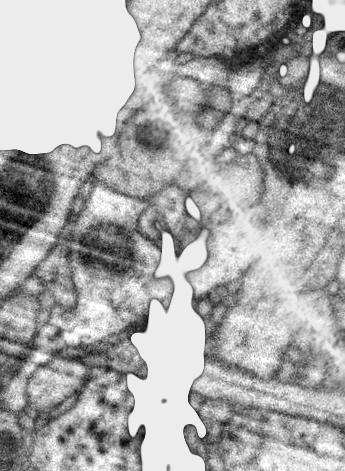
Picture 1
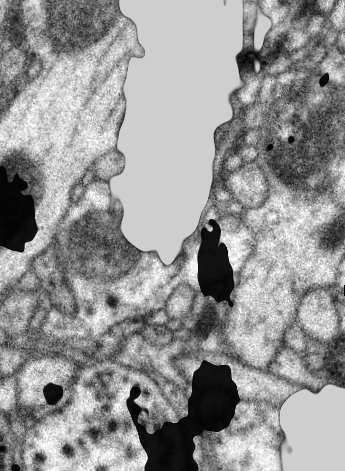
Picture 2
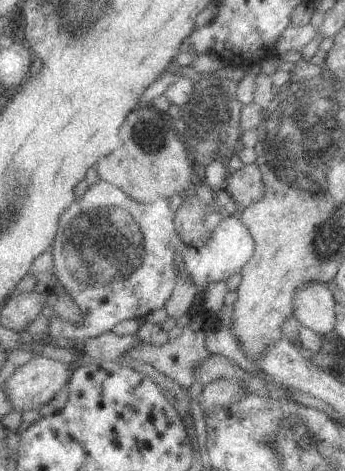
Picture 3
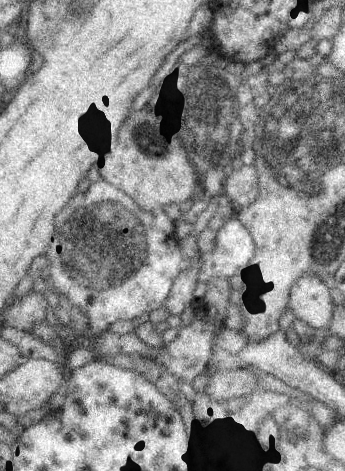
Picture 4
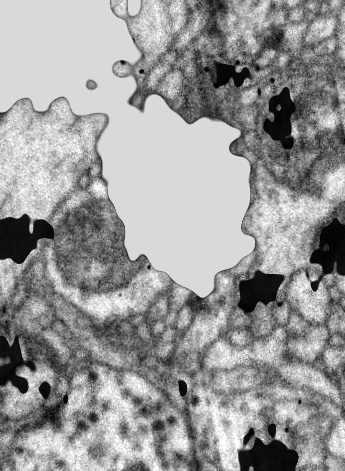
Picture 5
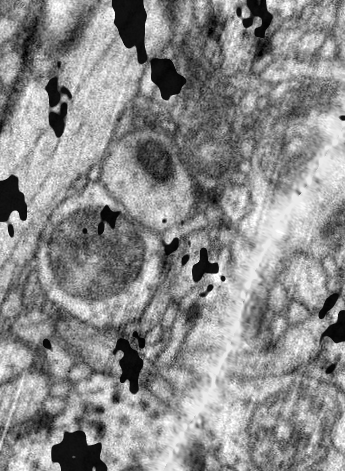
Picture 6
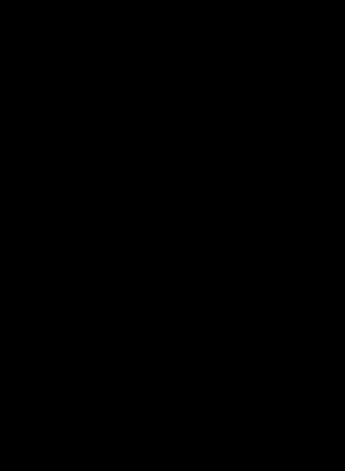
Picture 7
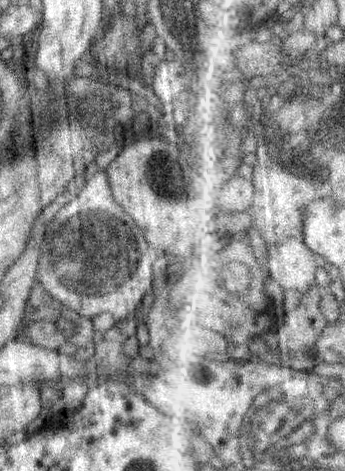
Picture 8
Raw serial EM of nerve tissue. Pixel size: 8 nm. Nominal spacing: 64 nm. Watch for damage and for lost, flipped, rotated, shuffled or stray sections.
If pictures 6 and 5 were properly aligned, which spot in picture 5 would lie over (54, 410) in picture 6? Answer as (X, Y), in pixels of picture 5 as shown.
(57, 403)

